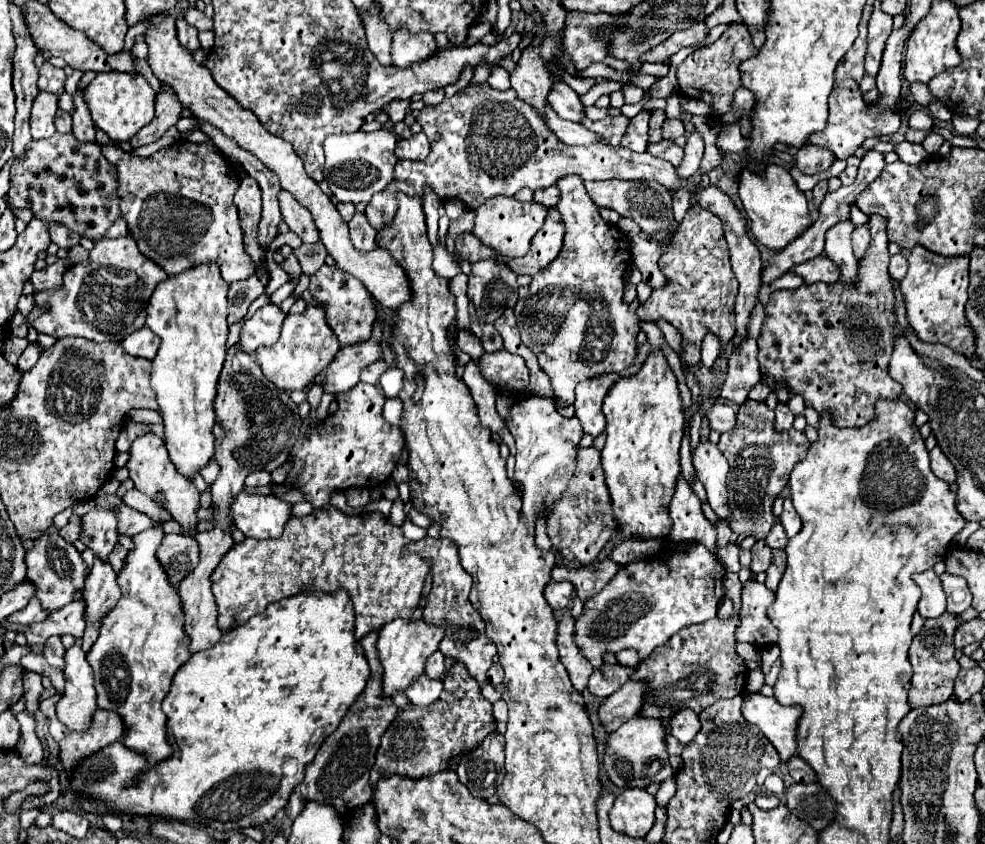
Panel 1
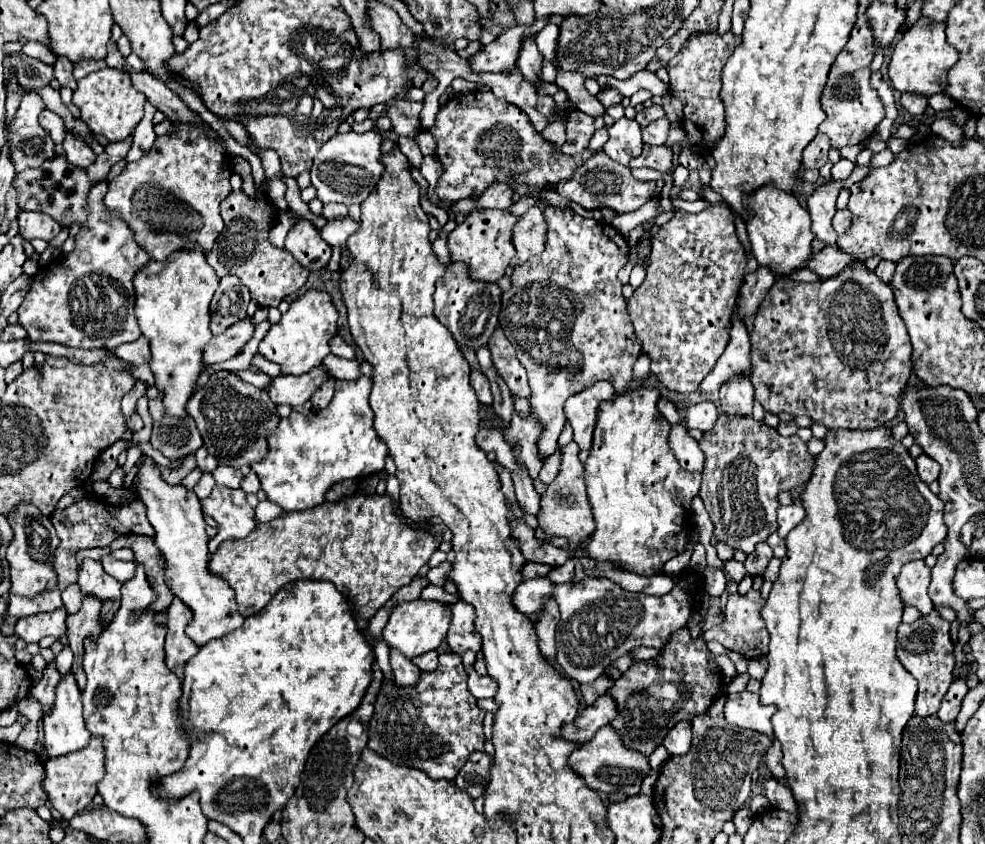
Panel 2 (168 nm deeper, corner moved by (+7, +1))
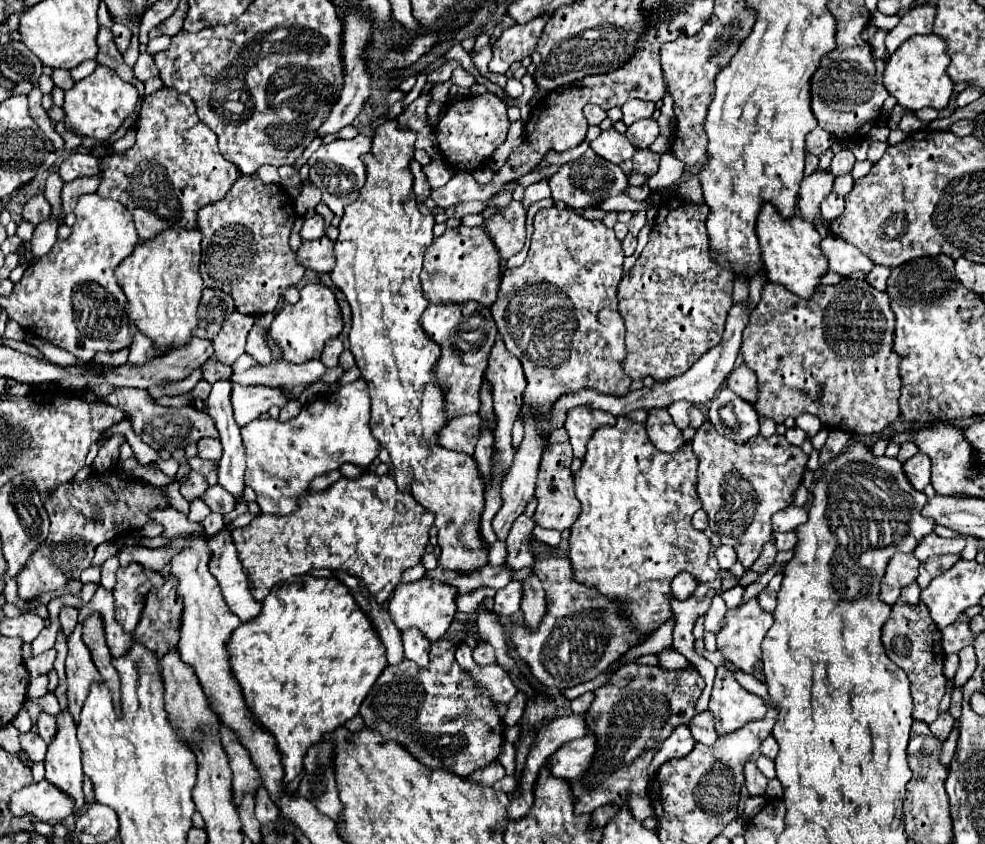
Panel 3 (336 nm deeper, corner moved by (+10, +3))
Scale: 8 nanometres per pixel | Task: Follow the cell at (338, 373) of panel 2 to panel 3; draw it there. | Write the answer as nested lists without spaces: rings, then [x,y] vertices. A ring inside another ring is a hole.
[[[243,353],[243,357],[239,357],[231,367],[235,371],[231,383],[271,387],[311,385],[327,373],[327,367],[319,359],[307,361],[303,365],[289,365],[285,361],[271,361],[269,365],[261,365],[247,353]]]

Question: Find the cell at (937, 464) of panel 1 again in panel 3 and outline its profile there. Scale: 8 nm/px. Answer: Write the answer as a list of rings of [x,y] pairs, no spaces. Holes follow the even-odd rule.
[[[917,453],[913,455],[911,459],[907,459],[903,463],[903,471],[905,475],[909,477],[911,485],[917,489],[917,491],[923,491],[925,485],[929,485],[929,475],[931,475],[931,459],[923,453]]]

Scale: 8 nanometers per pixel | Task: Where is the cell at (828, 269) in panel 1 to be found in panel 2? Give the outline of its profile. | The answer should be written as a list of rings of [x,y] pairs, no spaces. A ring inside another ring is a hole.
[[[826,245],[820,253],[816,253],[816,257],[810,259],[810,269],[818,273],[822,279],[828,279],[838,275],[850,263],[854,263],[854,255],[840,251],[838,245]]]

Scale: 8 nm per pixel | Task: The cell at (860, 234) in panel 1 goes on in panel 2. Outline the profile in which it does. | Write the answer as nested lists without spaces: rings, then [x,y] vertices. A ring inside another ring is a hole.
[[[838,209],[838,211],[836,211],[836,215],[834,215],[834,219],[832,219],[832,225],[834,225],[834,229],[836,229],[838,235],[842,235],[842,233],[848,231],[848,227],[850,227],[850,217],[852,217],[852,213],[850,213],[848,209]]]

